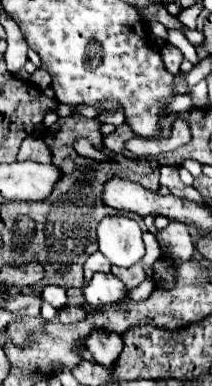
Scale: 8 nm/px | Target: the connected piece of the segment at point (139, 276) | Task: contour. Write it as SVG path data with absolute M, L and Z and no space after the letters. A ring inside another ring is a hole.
M141 262L131 266L131 268L113 268L113 274L127 284L127 290L139 286L145 280L145 268Z

